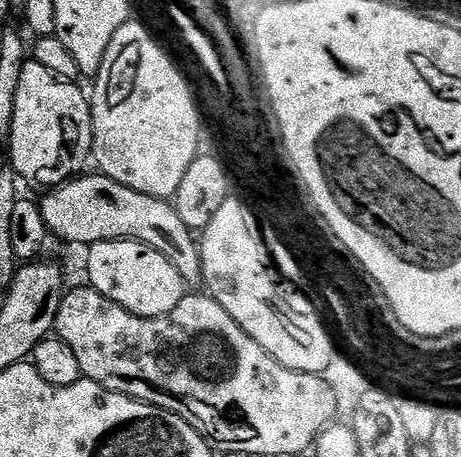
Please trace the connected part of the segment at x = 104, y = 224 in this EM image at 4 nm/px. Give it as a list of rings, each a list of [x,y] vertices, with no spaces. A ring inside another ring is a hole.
[[[79,174],[60,186],[47,190],[40,206],[44,213],[46,227],[51,236],[59,235],[70,243],[103,243],[117,239],[131,239],[137,243],[146,243],[152,249],[164,253],[172,265],[185,279],[187,284],[197,284],[202,278],[202,253],[195,232],[191,231],[173,202],[148,197],[148,193],[136,193],[120,181],[112,181],[107,175]]]

